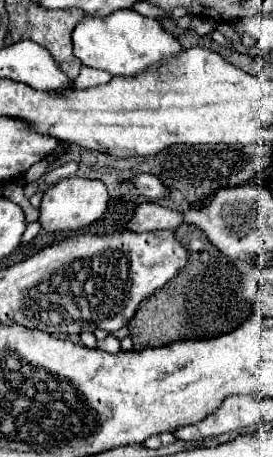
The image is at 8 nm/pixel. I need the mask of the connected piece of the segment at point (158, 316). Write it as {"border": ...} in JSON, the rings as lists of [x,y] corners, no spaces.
{"border":[[[187,223],[181,225],[179,231],[175,231],[175,237],[185,245],[185,249],[189,249],[189,261],[185,263],[185,269],[181,269],[181,273],[169,281],[169,285],[165,285],[165,289],[159,289],[157,293],[151,293],[137,309],[137,313],[133,315],[133,321],[129,321],[129,335],[133,339],[133,351],[141,351],[145,347],[161,347],[173,341],[181,341],[181,339],[211,339],[211,337],[219,337],[225,335],[233,329],[237,329],[241,323],[245,323],[249,319],[249,301],[243,295],[239,281],[241,275],[237,271],[237,267],[217,249],[213,247],[213,243],[205,237],[205,233]]]}

